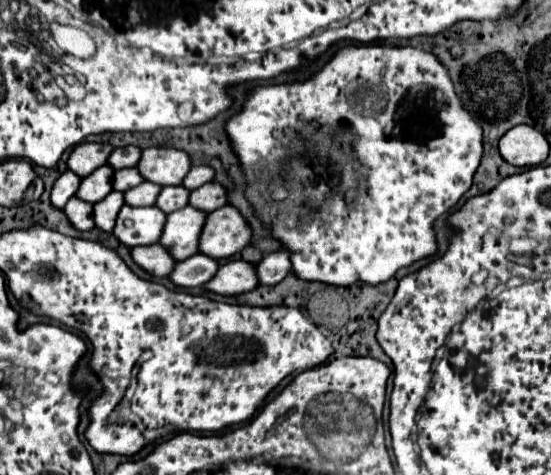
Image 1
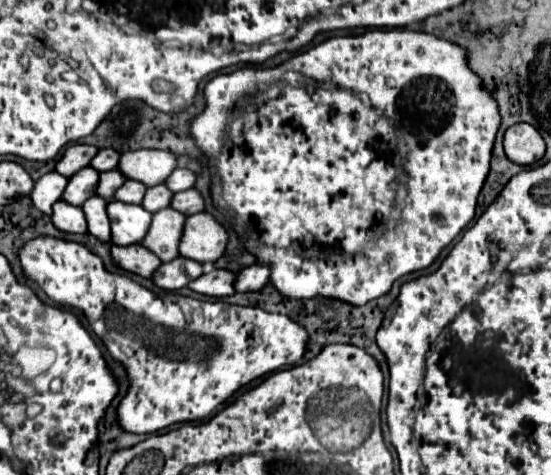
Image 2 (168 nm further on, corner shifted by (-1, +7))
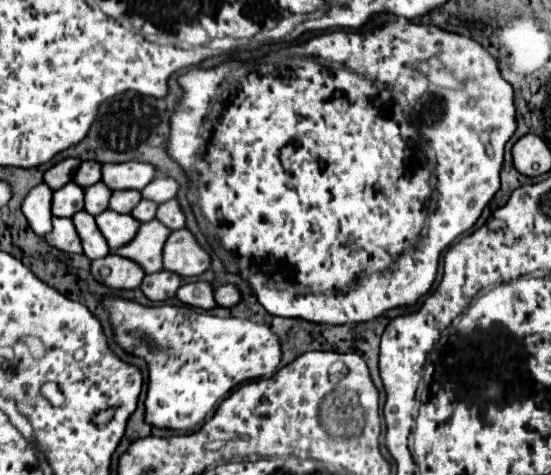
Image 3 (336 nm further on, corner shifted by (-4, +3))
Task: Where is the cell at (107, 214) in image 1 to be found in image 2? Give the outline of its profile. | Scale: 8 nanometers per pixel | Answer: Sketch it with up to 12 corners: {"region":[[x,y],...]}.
{"region":[[85,200],[87,232],[101,242],[111,240],[107,202]]}

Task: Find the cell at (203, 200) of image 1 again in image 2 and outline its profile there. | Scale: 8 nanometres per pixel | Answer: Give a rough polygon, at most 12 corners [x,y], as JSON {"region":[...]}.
{"region":[[195,188],[173,194],[169,206],[185,216],[203,210]]}

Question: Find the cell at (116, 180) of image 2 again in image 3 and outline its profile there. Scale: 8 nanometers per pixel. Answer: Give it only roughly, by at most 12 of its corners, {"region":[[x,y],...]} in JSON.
{"region":[[104,182],[88,186],[86,208],[92,216],[108,208],[112,190]]}

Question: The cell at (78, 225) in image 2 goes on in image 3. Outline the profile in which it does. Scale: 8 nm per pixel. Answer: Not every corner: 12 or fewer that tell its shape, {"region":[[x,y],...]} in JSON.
{"region":[[52,218],[46,242],[64,252],[82,252],[70,218]]}

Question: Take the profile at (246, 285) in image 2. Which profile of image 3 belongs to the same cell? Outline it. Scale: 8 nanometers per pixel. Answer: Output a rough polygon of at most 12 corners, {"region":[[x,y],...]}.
{"region":[[234,284],[216,290],[218,306],[236,306],[242,292]]}

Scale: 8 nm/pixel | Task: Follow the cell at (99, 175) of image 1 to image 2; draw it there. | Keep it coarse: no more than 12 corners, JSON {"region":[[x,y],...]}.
{"region":[[83,168],[69,178],[61,200],[81,206],[95,196],[97,170]]}

